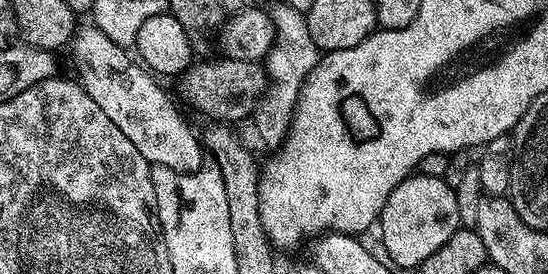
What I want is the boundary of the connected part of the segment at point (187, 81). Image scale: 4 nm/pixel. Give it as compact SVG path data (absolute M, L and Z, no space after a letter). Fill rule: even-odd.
M220 57L219 62L194 61L193 65L180 75L177 86L189 106L194 106L207 117L221 124L241 122L252 115L261 105L267 89L267 75L261 62L244 62L234 58Z

